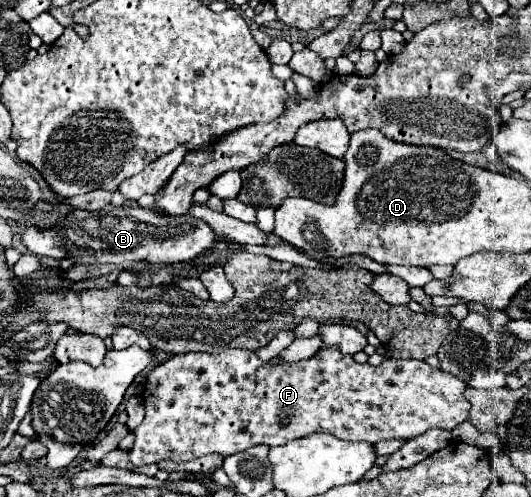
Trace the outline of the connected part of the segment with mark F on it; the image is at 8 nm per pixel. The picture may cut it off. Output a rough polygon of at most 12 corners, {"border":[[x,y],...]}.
{"border":[[173,355],[133,465],[315,431],[411,439],[469,417],[415,359]]}

